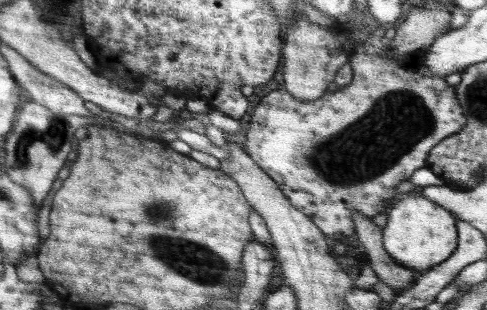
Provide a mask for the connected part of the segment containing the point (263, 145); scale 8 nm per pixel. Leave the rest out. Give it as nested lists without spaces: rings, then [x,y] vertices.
[[[355,46],[348,61],[353,77],[345,87],[325,93],[315,101],[299,101],[277,86],[263,96],[247,116],[246,152],[275,181],[283,195],[289,198],[289,203],[307,215],[325,236],[337,240],[353,235],[355,221],[351,213],[355,211],[373,218],[389,208],[397,185],[409,181],[416,169],[424,167],[428,154],[439,142],[467,125],[455,86],[447,84],[445,76],[427,70],[425,53],[426,49],[421,48],[395,57],[387,56],[383,48]]]

